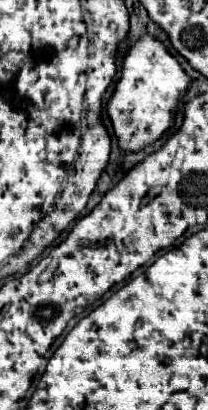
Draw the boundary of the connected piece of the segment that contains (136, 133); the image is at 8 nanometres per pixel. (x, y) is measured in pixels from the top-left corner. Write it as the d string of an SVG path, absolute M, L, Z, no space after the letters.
M143 35L123 59L121 79L109 99L107 111L113 121L119 145L125 151L137 151L147 143L159 139L173 123L173 109L177 99L189 89L189 77L179 67L173 55L167 53L165 45L153 35Z

